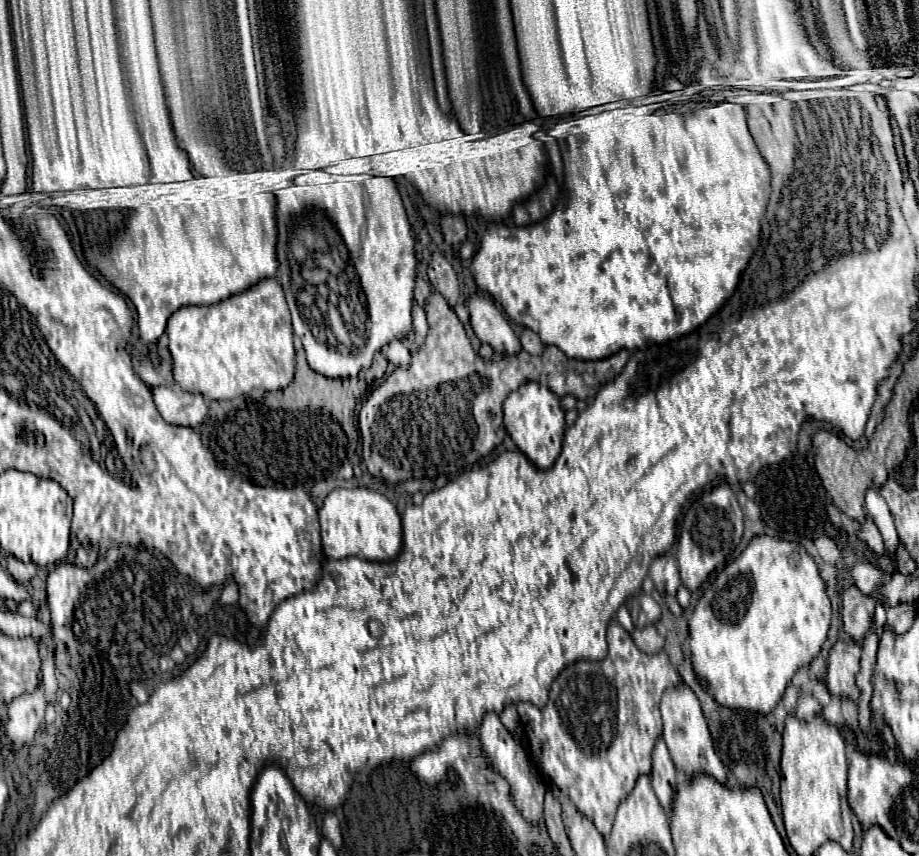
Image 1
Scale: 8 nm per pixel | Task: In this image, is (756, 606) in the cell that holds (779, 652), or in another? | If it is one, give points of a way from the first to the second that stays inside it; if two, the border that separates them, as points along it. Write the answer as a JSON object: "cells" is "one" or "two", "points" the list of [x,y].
{"cells":"one","points":[[762,635]]}

